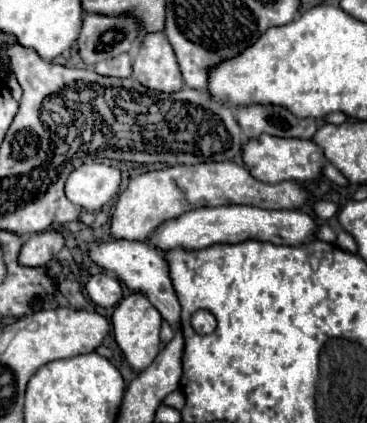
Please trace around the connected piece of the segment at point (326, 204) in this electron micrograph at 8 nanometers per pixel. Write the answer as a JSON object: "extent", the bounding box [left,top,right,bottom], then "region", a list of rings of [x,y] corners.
{"extent":[313,201,340,221],"region":[[[317,201],[313,206],[313,211],[317,218],[322,221],[327,221],[332,217],[336,216],[339,212],[340,207],[329,201]]]}

